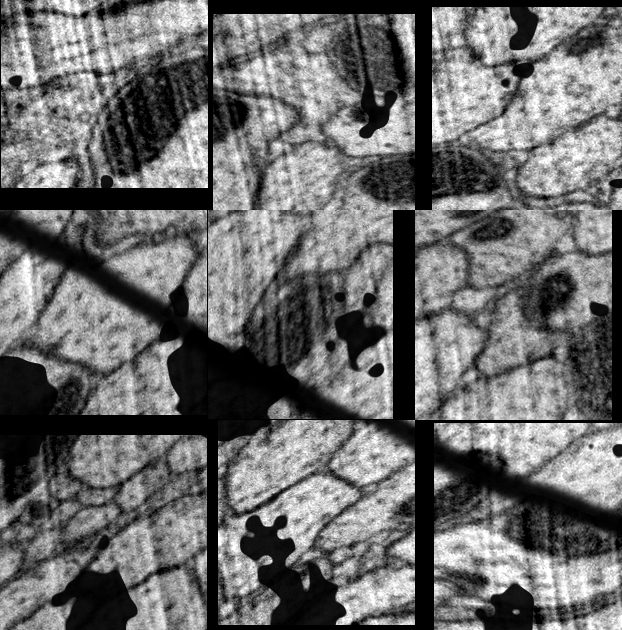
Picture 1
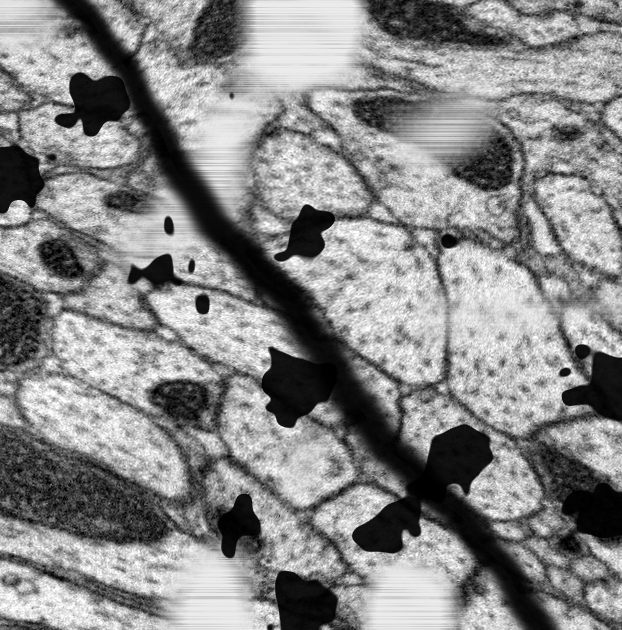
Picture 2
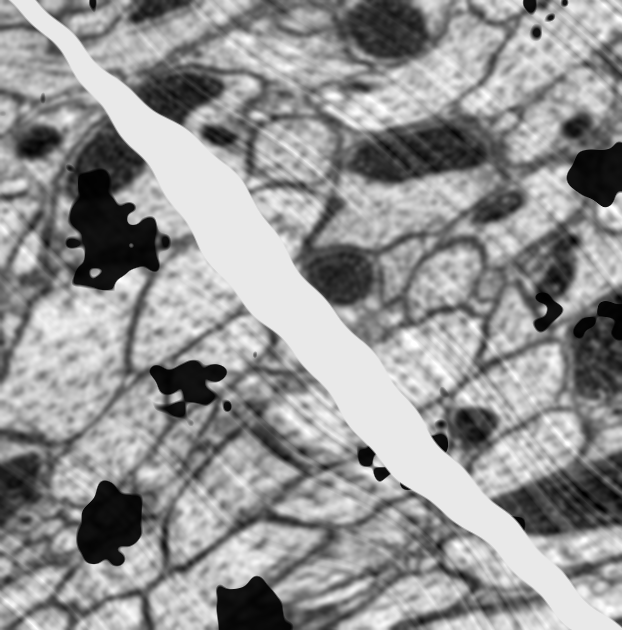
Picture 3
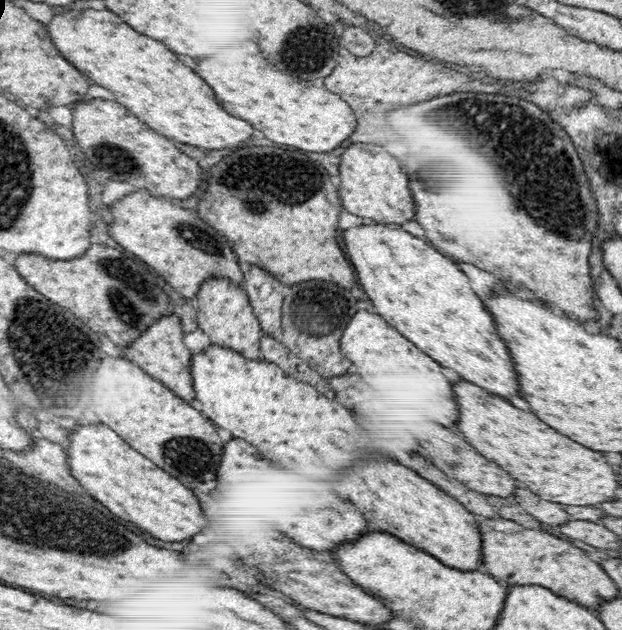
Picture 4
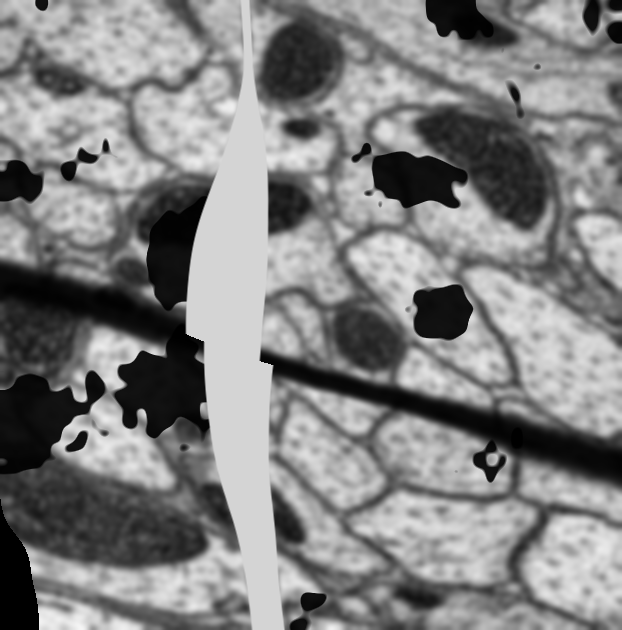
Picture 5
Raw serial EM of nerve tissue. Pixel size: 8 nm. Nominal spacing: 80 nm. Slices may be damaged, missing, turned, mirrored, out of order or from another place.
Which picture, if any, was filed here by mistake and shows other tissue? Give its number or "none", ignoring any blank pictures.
none

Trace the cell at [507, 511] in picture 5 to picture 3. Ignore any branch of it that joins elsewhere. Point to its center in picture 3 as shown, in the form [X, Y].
[175, 613]

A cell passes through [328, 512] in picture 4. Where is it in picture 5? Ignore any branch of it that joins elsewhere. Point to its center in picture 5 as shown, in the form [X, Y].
[340, 471]

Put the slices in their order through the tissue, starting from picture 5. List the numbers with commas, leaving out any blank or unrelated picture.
5, 1, 2, 3, 4

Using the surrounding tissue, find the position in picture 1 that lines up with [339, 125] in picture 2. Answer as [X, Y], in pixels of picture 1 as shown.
[255, 136]

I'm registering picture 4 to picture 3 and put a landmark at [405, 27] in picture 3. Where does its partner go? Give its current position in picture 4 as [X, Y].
[295, 42]

